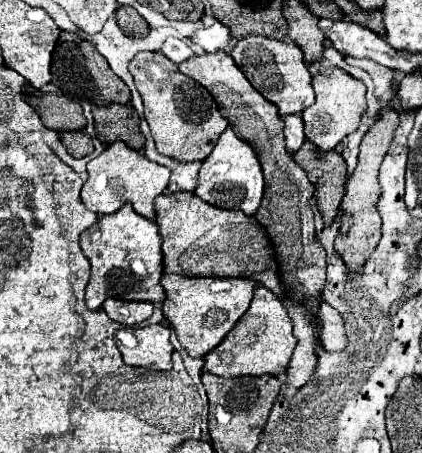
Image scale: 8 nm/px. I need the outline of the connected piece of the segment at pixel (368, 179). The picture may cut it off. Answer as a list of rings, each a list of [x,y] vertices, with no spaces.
[[[388,105],[388,109],[382,111],[380,119],[370,127],[370,131],[364,135],[362,145],[360,145],[360,157],[358,157],[358,167],[354,171],[354,175],[348,179],[348,189],[346,195],[342,199],[342,229],[340,235],[336,237],[336,251],[342,255],[342,259],[348,265],[350,273],[356,273],[364,259],[374,251],[374,247],[378,245],[380,239],[380,215],[376,211],[376,201],[380,197],[380,185],[378,185],[378,167],[388,151],[388,145],[392,141],[392,133],[398,125],[398,113],[394,111],[394,105]]]

